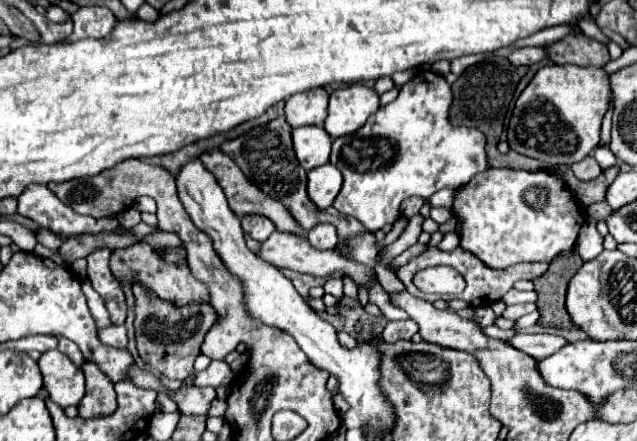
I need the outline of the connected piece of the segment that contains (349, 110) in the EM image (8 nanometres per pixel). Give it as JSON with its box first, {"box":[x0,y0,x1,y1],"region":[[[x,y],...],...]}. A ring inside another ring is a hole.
{"box":[324,84,380,138],"region":[[[348,84],[344,88],[338,88],[330,94],[324,130],[332,138],[354,134],[378,108],[380,98],[374,88],[368,88],[364,84]]]}

